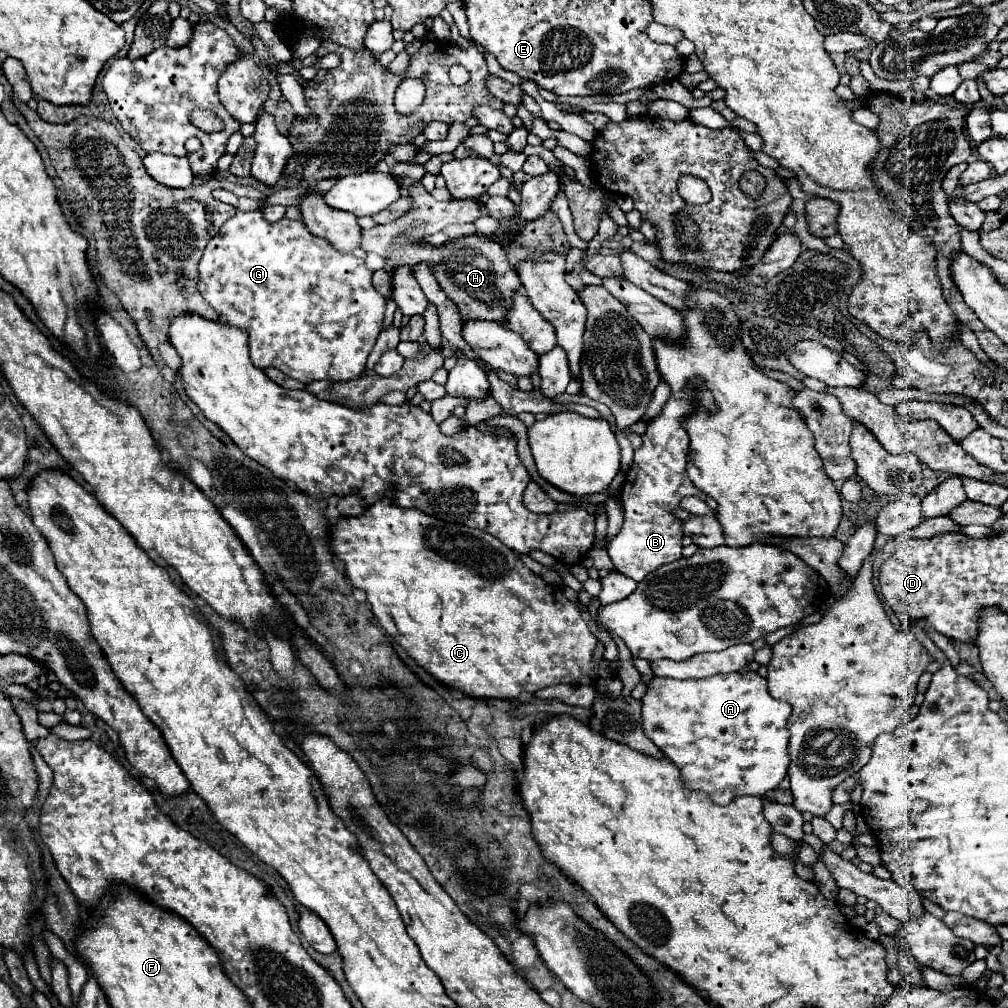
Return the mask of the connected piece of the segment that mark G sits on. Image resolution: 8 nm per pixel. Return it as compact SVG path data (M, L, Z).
M238 210L236 216L232 220L228 220L220 228L220 232L208 242L208 246L204 250L204 256L202 256L200 264L198 264L198 290L204 296L204 300L218 312L218 316L226 324L236 326L236 328L248 332L250 358L252 358L254 366L258 366L260 370L264 370L268 366L274 366L280 372L284 372L286 376L296 378L296 380L300 380L304 384L310 384L314 380L334 380L334 382L340 382L340 380L354 380L354 378L358 378L364 372L366 358L368 358L368 354L372 352L372 348L376 344L376 338L380 334L382 320L384 320L384 310L386 310L386 300L384 300L384 296L380 292L374 290L374 286L372 286L372 272L366 268L362 258L358 258L354 254L338 254L338 252L334 252L334 248L330 248L330 244L326 244L326 240L318 240L318 236L312 236L310 230L306 228L306 224L302 224L302 220L282 218L282 220L272 224L272 222L264 220L260 210L254 210L254 212Z

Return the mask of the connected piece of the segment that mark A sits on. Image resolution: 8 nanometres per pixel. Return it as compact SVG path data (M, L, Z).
M732 672L732 674L718 674L718 676L710 676L710 678L702 678L702 680L676 680L676 678L662 678L662 676L654 676L648 684L648 690L642 698L642 724L644 724L644 732L646 736L666 754L666 758L670 762L674 762L678 766L678 770L682 772L684 784L688 788L694 790L706 790L706 794L710 794L710 798L716 804L728 804L730 800L734 800L736 796L760 796L764 798L766 792L778 788L778 784L784 780L788 766L790 766L790 758L788 758L788 728L786 728L786 720L790 716L790 704L784 700L776 700L770 696L768 692L768 682L766 678L762 678L758 672Z

